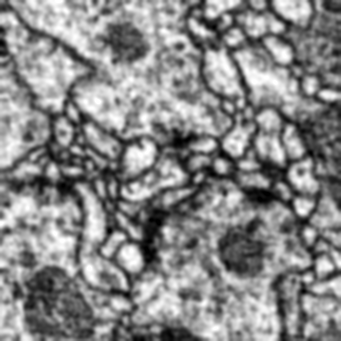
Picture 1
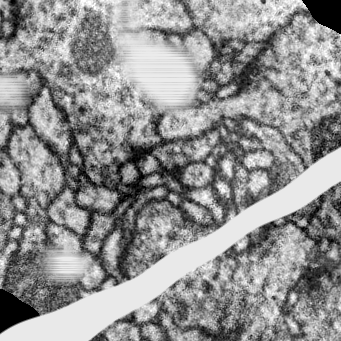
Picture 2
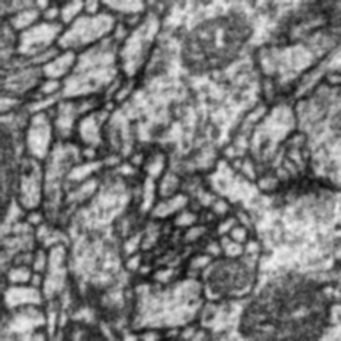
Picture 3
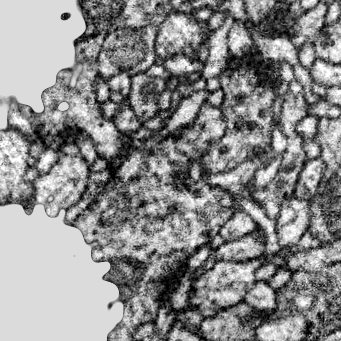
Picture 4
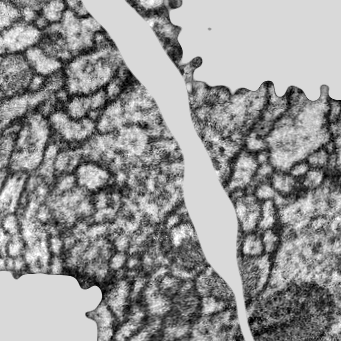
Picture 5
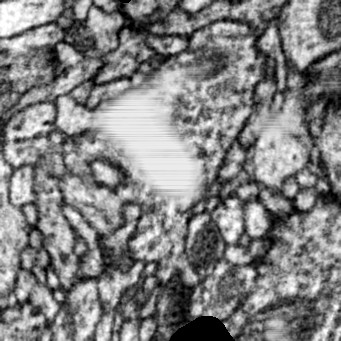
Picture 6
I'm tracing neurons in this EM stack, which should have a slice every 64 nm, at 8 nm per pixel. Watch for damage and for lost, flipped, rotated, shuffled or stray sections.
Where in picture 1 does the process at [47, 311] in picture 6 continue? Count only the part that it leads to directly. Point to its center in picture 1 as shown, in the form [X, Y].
[340, 284]

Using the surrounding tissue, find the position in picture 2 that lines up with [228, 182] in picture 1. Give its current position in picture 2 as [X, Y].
[138, 214]

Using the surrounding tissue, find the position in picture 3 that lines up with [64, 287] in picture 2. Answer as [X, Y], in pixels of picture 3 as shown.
[3, 178]

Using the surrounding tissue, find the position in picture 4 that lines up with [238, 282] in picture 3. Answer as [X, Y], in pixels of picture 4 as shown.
[120, 46]

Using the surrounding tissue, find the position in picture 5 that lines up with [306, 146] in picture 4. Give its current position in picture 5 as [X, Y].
[16, 225]

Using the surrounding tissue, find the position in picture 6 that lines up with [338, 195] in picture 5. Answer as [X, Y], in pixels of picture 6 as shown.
[331, 212]

